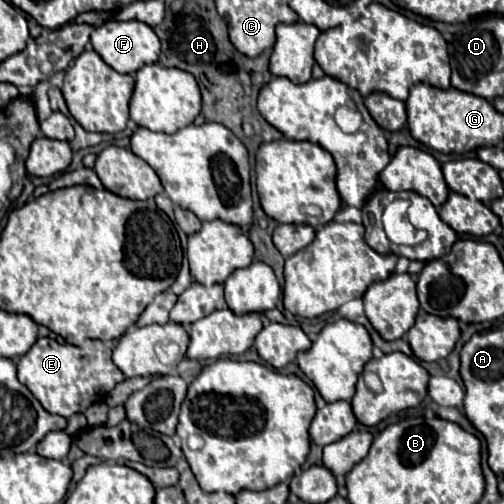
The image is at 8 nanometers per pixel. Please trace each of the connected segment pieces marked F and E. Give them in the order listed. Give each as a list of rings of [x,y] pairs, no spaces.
[[[109,21],[91,33],[91,45],[101,59],[119,73],[133,75],[141,65],[155,63],[159,57],[159,37],[155,31],[141,21]]]
[[[41,337],[35,345],[17,359],[19,381],[27,385],[27,389],[39,399],[39,403],[55,415],[71,417],[73,413],[83,413],[89,405],[103,401],[111,389],[125,381],[123,371],[111,361],[111,345],[99,339],[87,341],[87,359],[85,351],[69,345],[57,343],[51,337]]]

